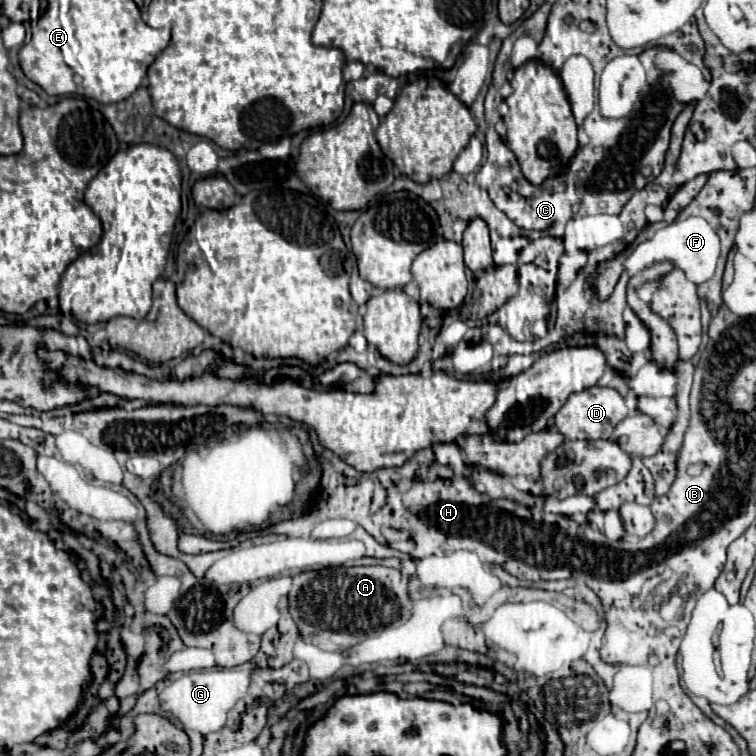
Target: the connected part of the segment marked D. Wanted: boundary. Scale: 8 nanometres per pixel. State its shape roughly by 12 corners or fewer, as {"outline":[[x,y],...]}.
{"outline":[[610,387],[570,395],[554,417],[568,439],[608,439],[628,415]]}

